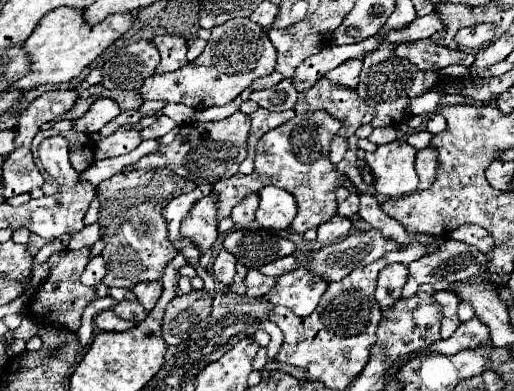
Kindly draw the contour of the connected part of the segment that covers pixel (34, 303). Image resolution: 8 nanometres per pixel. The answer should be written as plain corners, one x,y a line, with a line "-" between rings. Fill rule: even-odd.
83,247
79,251
59,251
53,253
49,257
49,265
51,265
51,273
49,277
39,285
39,289
35,291
35,295
31,297
29,303
29,317
35,323
43,323
43,325
59,325
71,331
77,331
81,327
81,315
85,311
85,307
101,297
107,297
107,287
105,285
95,285
95,287
85,287
79,283
79,277
85,269
89,261
89,247

